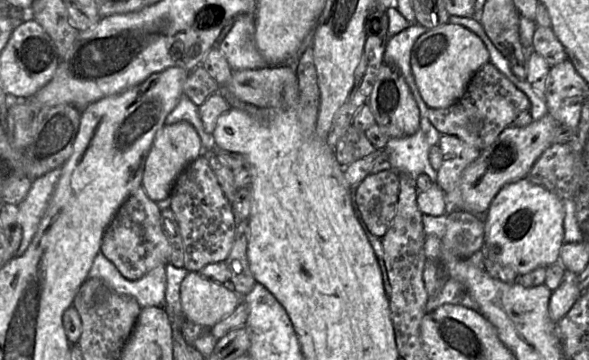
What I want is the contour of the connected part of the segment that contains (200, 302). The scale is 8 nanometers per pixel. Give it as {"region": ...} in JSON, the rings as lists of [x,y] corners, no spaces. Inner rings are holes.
{"region":[[[188,271],[180,285],[180,301],[184,316],[191,322],[210,329],[231,314],[242,297],[230,285],[204,278]]]}

